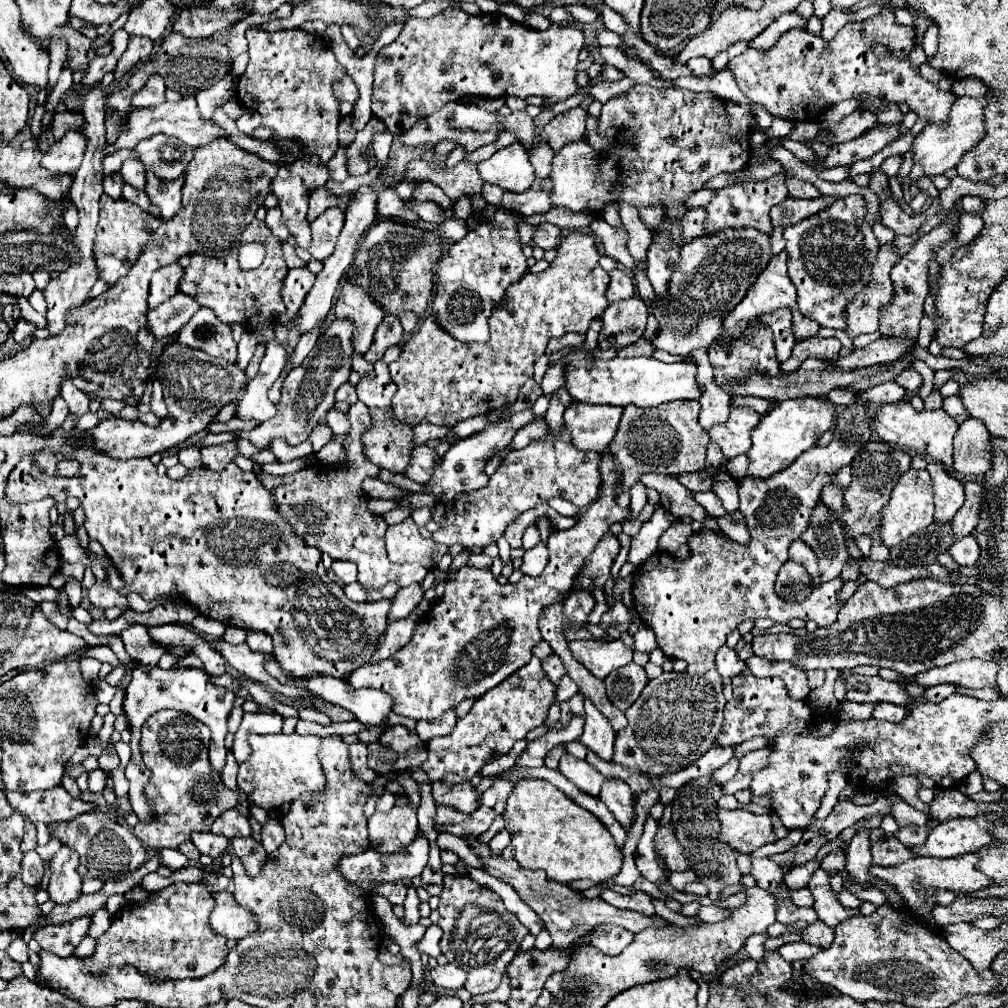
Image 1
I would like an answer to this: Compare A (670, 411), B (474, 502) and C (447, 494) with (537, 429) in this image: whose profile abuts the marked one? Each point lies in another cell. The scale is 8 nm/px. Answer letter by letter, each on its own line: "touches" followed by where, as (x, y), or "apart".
A: apart
B: touches (531, 441)
C: touches (519, 429)

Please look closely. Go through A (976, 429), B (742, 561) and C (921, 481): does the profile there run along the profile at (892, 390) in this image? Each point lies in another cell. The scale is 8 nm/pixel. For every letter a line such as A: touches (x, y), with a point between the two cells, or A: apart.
A: apart
B: touches (865, 400)
C: apart

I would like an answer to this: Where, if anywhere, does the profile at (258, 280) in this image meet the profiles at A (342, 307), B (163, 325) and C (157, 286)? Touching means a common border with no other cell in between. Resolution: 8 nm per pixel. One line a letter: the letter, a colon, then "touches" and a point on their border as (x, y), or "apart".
A: apart
B: touches (191, 298)
C: touches (180, 280)

